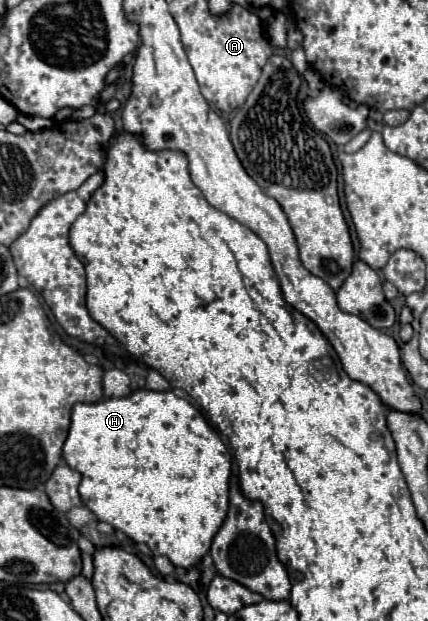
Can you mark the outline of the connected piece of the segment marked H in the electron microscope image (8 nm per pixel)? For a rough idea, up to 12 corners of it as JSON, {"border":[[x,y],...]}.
{"border":[[172,390],[74,404],[86,508],[174,566],[208,554],[232,454]]}

